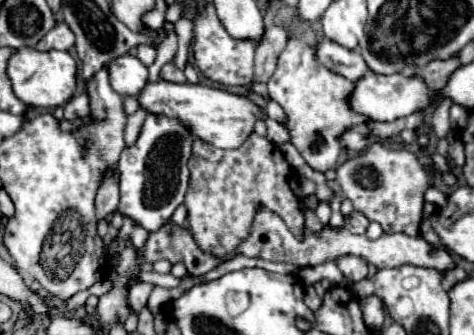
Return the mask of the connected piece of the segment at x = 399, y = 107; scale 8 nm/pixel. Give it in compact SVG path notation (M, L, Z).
M364 74L360 80L356 80L354 90L348 96L348 106L356 114L362 114L370 120L380 120L380 122L392 122L396 118L408 116L416 110L424 110L426 106L434 104L438 98L430 98L428 88L424 86L424 80L420 74L406 78L402 74L392 74L392 76L382 76L382 74Z

